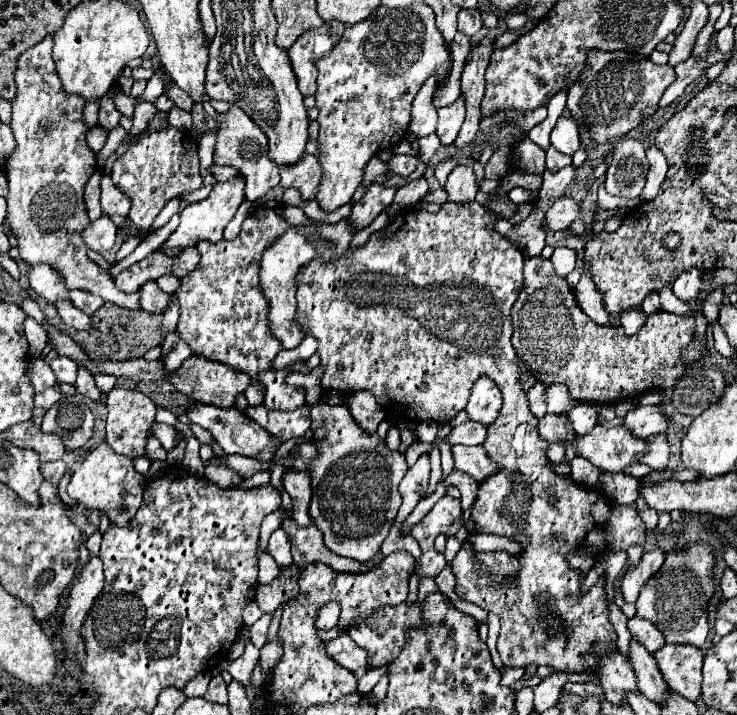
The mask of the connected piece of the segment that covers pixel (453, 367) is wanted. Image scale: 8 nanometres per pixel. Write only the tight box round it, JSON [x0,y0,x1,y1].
[297,201,645,673]

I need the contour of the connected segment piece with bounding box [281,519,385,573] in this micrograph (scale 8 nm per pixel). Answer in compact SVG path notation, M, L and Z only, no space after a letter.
M287 519L281 527L285 529L285 533L289 535L289 541L291 541L293 563L299 565L301 569L313 561L321 561L337 573L367 573L385 559L385 555L381 551L373 559L363 561L363 563L355 561L355 559L339 557L323 545L323 533L319 533L319 529L315 529L315 525L299 527L299 525L295 525L295 521Z

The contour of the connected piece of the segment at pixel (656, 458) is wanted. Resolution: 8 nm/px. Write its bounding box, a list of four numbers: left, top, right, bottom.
[639,433,669,471]

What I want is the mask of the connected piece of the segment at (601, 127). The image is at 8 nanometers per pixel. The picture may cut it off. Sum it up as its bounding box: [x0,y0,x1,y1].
[567,51,675,143]

